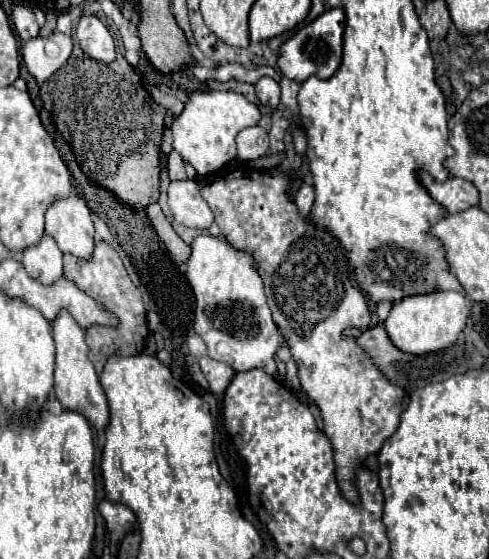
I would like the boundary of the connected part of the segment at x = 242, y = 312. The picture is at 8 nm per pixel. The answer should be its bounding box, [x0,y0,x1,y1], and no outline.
[185,235,283,375]

